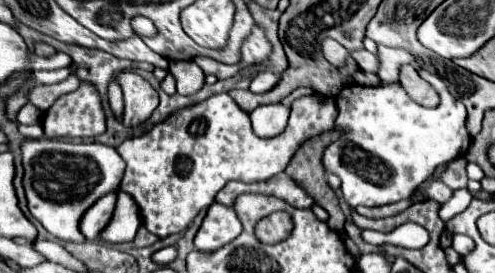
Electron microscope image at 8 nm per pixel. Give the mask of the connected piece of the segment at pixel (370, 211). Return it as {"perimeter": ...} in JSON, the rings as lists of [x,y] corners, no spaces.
{"perimeter":[[[408,198],[406,200],[401,200],[399,202],[394,202],[393,204],[384,205],[381,207],[365,207],[358,206],[356,207],[356,211],[363,216],[368,218],[380,219],[386,218],[390,216],[394,216],[404,210],[406,210],[412,204],[412,198]]]}

